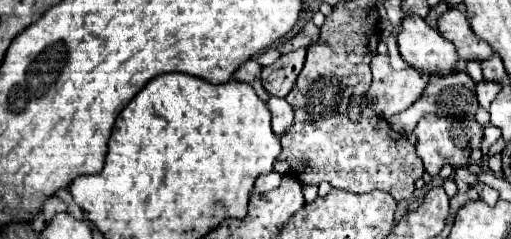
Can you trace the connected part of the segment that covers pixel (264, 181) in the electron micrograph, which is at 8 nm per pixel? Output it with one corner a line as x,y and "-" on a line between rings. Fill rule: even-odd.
270,172
270,174
266,174
266,176
260,176
260,178
256,180
254,192
258,192
258,194
266,194
266,192
278,188
278,186
280,186
280,180
282,180
282,176
276,174
276,172

